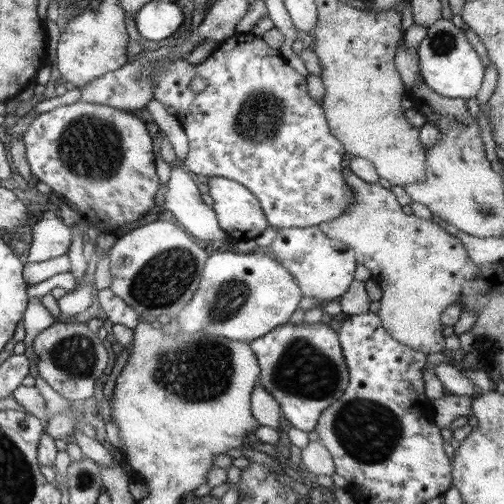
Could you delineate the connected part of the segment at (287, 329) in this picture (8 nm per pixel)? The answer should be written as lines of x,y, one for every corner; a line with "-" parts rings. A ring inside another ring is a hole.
287,322
249,341
248,345
258,362
257,385
271,393
279,404
281,416
301,432
314,430
321,411
347,388
348,372
337,333
324,323

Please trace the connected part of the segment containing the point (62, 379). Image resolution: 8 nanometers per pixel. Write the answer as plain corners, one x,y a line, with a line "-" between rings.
73,319
68,322
54,322
33,338
32,349
37,355
36,368
40,376
54,392
72,403
89,404
95,379
107,366
107,350
97,333
89,331
85,323

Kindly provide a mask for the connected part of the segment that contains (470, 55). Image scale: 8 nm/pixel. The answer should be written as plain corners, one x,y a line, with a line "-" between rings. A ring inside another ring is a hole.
437,20
427,29
427,35
416,49
420,77
433,92
450,99
473,98
480,90
484,76
483,64
467,42
463,28
453,26
450,20

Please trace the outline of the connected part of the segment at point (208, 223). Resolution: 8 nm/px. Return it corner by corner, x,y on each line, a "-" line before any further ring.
171,165
169,180
164,184
167,194
164,194
165,202
161,206
171,212
181,227
198,242
219,240
225,232
217,225
213,208
201,200
197,180
181,165

